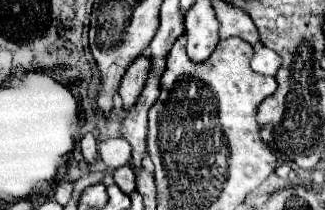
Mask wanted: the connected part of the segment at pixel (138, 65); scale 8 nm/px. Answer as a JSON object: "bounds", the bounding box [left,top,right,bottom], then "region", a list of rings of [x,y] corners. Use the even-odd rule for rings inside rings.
{"bounds":[119,55,151,111],"region":[[[145,55],[141,59],[135,59],[129,65],[129,69],[127,69],[127,73],[121,81],[121,87],[119,87],[119,95],[121,95],[125,111],[131,109],[133,103],[137,101],[137,97],[141,95],[141,91],[145,87],[145,81],[149,77],[149,67],[151,67],[151,61]]]}

